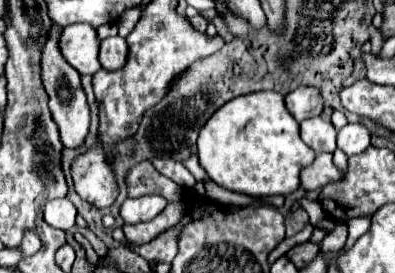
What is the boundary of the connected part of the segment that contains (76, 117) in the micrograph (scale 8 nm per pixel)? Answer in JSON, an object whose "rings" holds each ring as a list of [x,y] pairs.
{"rings":[[[52,26],[48,44],[44,44],[42,48],[42,82],[50,96],[50,112],[52,112],[54,122],[60,128],[62,144],[70,150],[78,150],[84,144],[88,130],[90,130],[90,108],[86,102],[86,94],[80,86],[80,74],[60,56],[60,50],[56,44],[58,36],[60,36],[60,28]]]}

